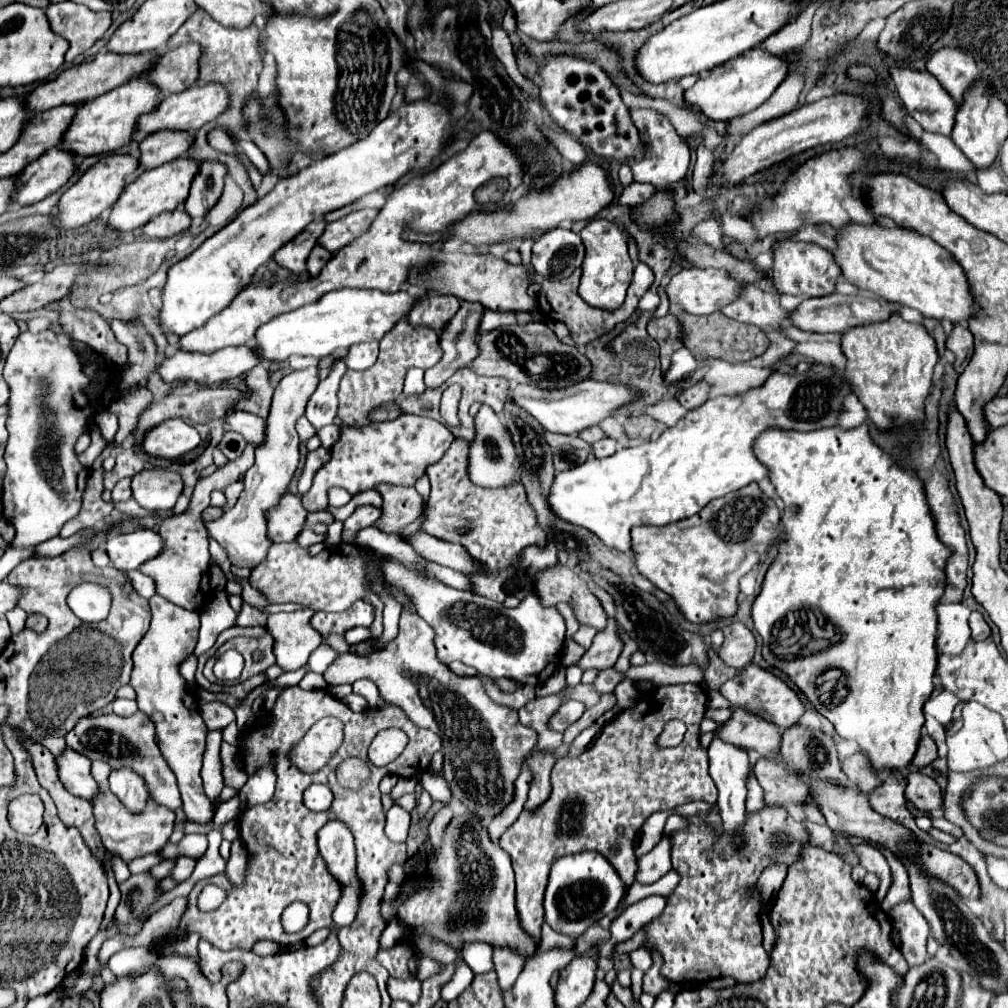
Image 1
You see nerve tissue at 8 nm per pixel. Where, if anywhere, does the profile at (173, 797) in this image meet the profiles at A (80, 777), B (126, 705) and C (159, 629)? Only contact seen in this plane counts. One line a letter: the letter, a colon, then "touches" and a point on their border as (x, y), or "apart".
A: touches (80, 753)
B: touches (124, 716)
C: touches (163, 754)

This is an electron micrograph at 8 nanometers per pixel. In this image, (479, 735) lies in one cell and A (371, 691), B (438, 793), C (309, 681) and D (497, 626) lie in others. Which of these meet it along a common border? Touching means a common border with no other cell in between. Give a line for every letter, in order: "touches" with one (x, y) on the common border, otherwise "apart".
A: touches (376, 685)
B: touches (447, 784)
C: touches (325, 680)
D: touches (433, 639)

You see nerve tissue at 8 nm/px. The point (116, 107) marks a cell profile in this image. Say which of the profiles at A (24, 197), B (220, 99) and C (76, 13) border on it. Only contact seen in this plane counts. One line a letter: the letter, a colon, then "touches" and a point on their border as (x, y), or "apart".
A: touches (66, 150)
B: touches (147, 112)
C: apart

